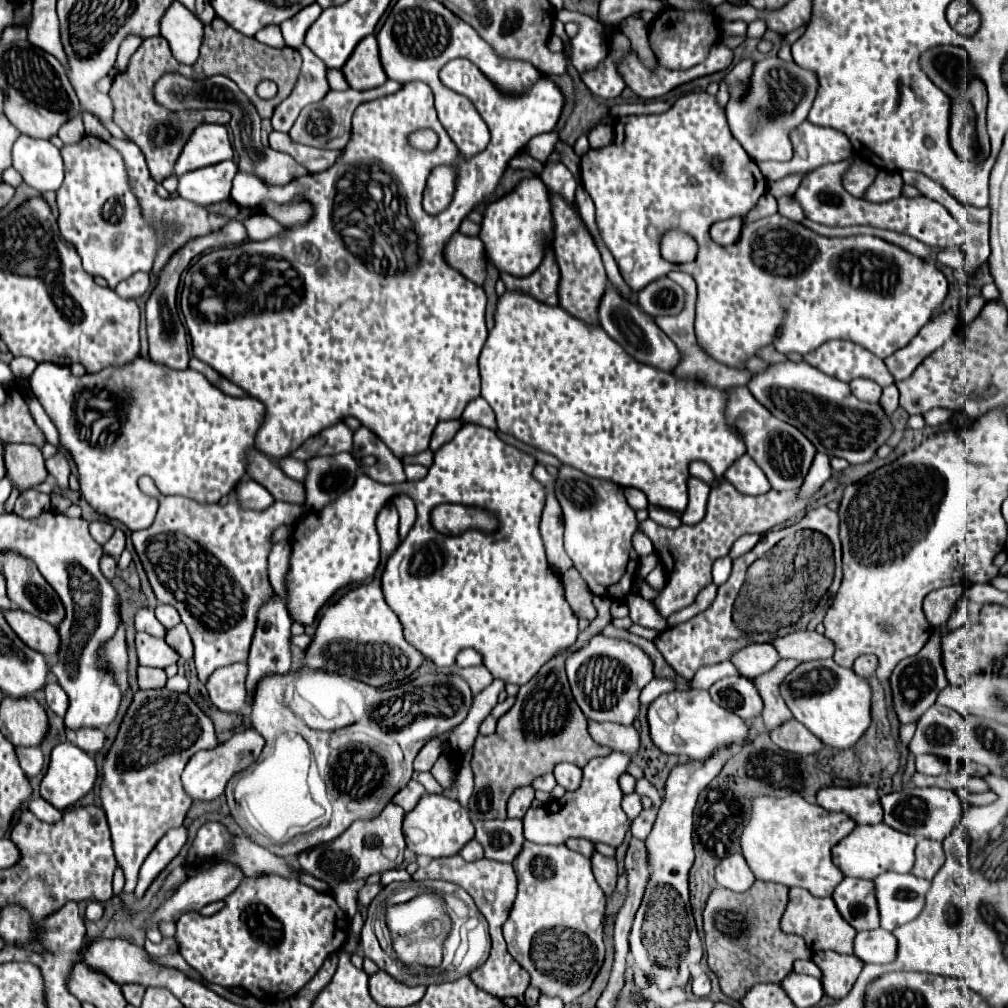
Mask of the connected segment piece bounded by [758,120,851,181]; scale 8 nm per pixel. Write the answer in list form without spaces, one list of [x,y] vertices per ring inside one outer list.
[[[803,120],[797,128],[793,128],[789,132],[789,138],[791,138],[791,144],[793,144],[793,150],[795,150],[795,158],[785,163],[779,163],[774,161],[765,161],[758,163],[758,166],[766,178],[767,181],[777,181],[789,174],[807,174],[811,172],[813,168],[819,168],[823,164],[829,164],[829,162],[841,162],[841,160],[847,160],[851,154],[851,144],[849,144],[849,138],[845,134],[841,134],[839,130],[835,128],[825,128],[825,126],[815,126],[811,124],[809,120]]]

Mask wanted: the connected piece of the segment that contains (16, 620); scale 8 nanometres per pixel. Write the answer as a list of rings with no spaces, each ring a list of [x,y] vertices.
[[[3,610],[3,616],[7,620],[7,624],[13,628],[13,632],[33,650],[45,654],[45,656],[53,656],[57,654],[57,644],[59,644],[59,636],[57,636],[57,628],[49,626],[45,620],[23,612],[23,610]]]

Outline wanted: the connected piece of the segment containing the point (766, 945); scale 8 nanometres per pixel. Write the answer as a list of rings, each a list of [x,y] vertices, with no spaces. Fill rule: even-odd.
[[[755,882],[747,892],[737,894],[725,888],[715,888],[705,904],[703,910],[703,932],[705,932],[705,950],[707,950],[707,966],[717,976],[719,988],[725,996],[739,1000],[751,986],[759,982],[781,982],[791,970],[793,962],[799,958],[811,958],[809,948],[805,946],[803,938],[797,934],[785,934],[779,928],[779,920],[787,906],[787,892],[789,888],[775,884],[775,882]]]

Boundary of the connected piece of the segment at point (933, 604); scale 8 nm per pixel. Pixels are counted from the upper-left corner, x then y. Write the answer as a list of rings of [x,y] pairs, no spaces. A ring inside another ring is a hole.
[[[953,584],[953,586],[945,586],[941,590],[931,592],[923,602],[923,612],[927,616],[927,622],[933,628],[947,622],[951,610],[955,608],[955,604],[963,596],[963,592],[965,592],[963,584]]]

